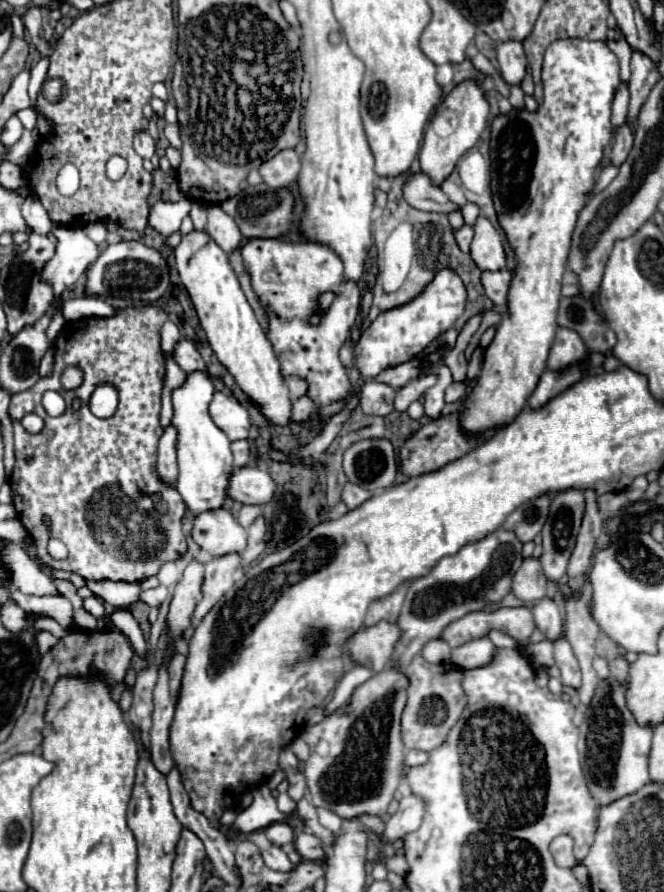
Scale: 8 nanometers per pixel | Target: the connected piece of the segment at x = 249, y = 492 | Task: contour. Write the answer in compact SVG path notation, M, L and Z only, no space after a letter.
M243 467L235 469L229 485L229 497L241 503L253 503L253 505L265 505L275 495L277 483L267 471L261 471L257 467Z

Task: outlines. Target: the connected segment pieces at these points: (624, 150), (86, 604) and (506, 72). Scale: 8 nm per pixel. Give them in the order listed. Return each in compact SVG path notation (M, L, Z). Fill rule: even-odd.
M627 125L619 127L615 143L609 147L609 153L605 153L605 161L601 161L601 169L605 165L617 165L619 167L625 161L625 157L629 155L631 145L633 145L633 131Z
M87 597L87 599L83 599L83 609L85 609L87 613L91 613L95 619L103 619L103 615L105 615L103 601L97 599L97 597Z
M519 41L499 43L497 47L497 59L499 59L499 71L505 83L519 85L523 77L527 75L527 59L523 53L523 45Z

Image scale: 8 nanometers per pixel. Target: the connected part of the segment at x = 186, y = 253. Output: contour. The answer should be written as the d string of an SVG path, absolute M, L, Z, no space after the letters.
M193 229L191 233L183 235L181 243L175 247L175 259L181 283L185 285L193 301L199 323L205 329L207 341L219 361L229 369L243 393L261 405L261 413L265 417L269 417L277 425L289 425L291 399L285 379L279 371L279 361L251 305L245 299L227 253L209 237L209 233L205 233L203 229Z

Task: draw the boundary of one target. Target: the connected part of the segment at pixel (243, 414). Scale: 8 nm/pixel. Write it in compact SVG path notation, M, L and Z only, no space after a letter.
M215 393L213 401L209 403L209 415L213 419L213 423L229 437L229 441L239 441L239 439L247 439L249 437L249 413L247 409L227 397L225 393Z

